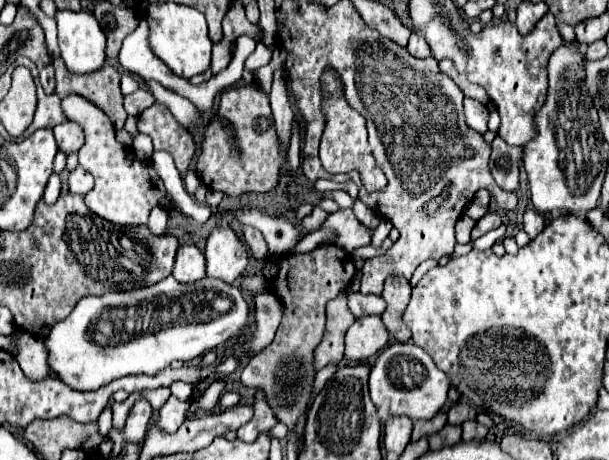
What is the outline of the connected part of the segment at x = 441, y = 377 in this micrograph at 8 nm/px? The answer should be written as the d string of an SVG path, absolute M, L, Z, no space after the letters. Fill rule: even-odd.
M392 344L376 356L374 366L370 370L368 386L374 406L386 404L392 416L428 420L447 401L450 380L440 368L436 368L432 356L428 356L416 344Z

